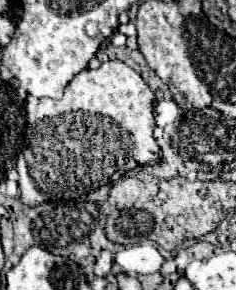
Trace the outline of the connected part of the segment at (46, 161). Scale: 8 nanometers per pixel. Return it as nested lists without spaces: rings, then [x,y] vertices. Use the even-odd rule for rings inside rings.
[[[114,59],[100,65],[100,69],[80,71],[66,87],[60,101],[54,99],[26,99],[26,135],[24,157],[28,173],[20,173],[22,203],[34,207],[46,201],[78,199],[102,185],[118,181],[126,171],[140,165],[154,165],[160,161],[162,151],[154,139],[154,91],[144,83],[138,71]]]

